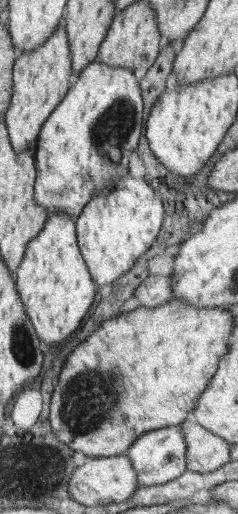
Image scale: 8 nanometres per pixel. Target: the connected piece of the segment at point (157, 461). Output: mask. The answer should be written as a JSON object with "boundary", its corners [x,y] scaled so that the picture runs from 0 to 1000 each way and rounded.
{"boundary":[[[756,827],[639,837],[576,850],[571,860],[521,879],[550,895],[584,946],[676,944],[748,930],[782,912],[786,860]]]}

